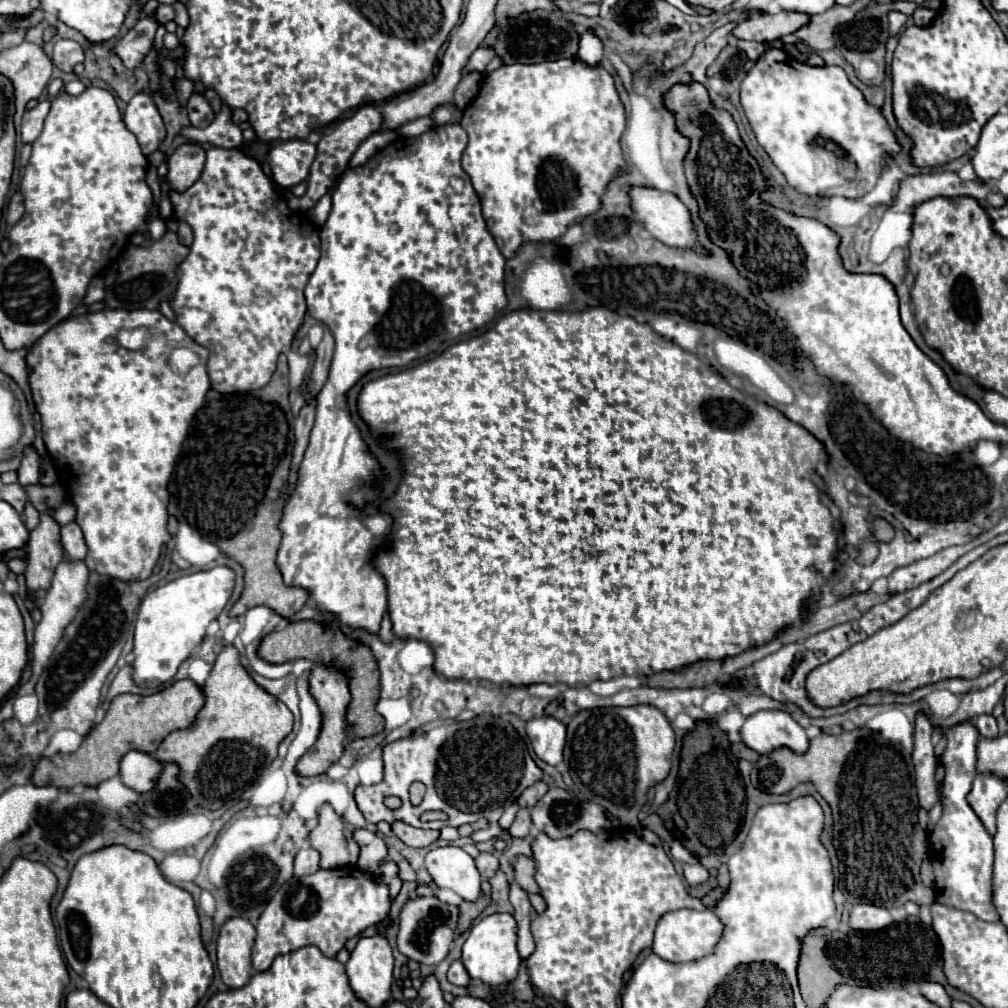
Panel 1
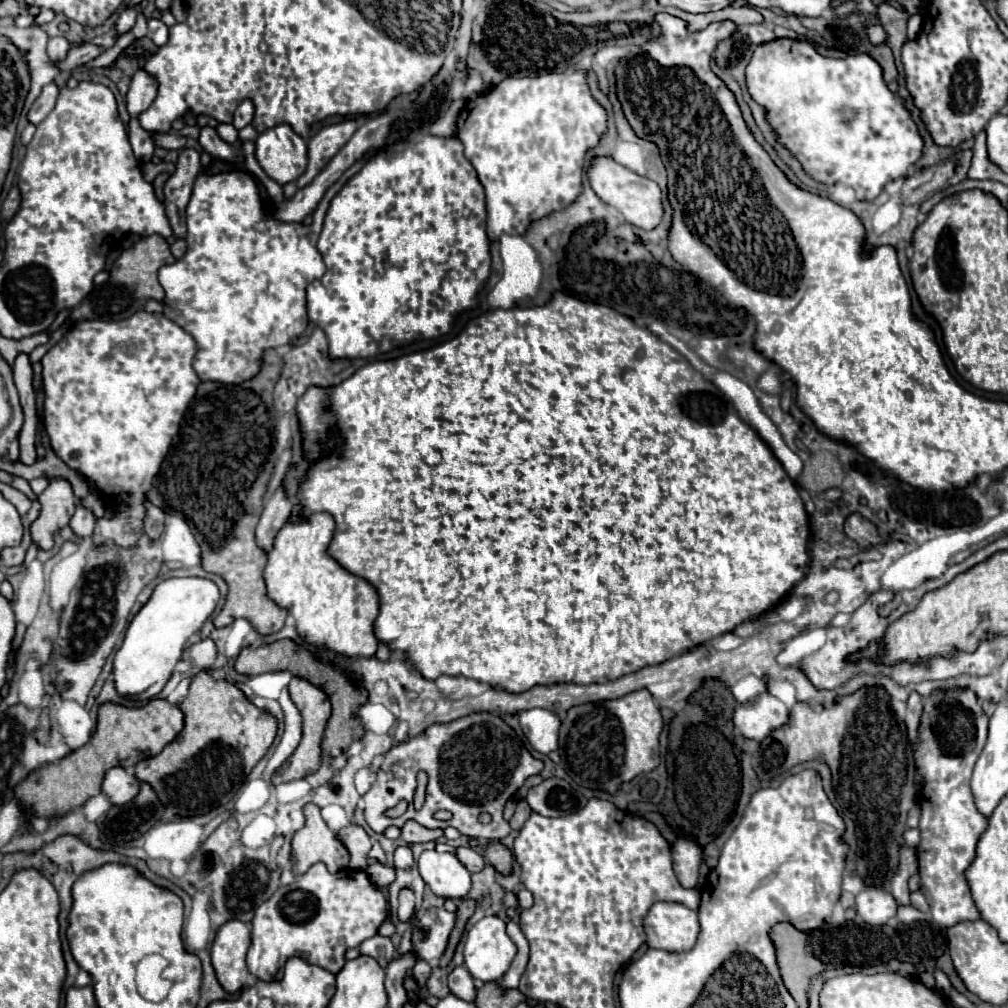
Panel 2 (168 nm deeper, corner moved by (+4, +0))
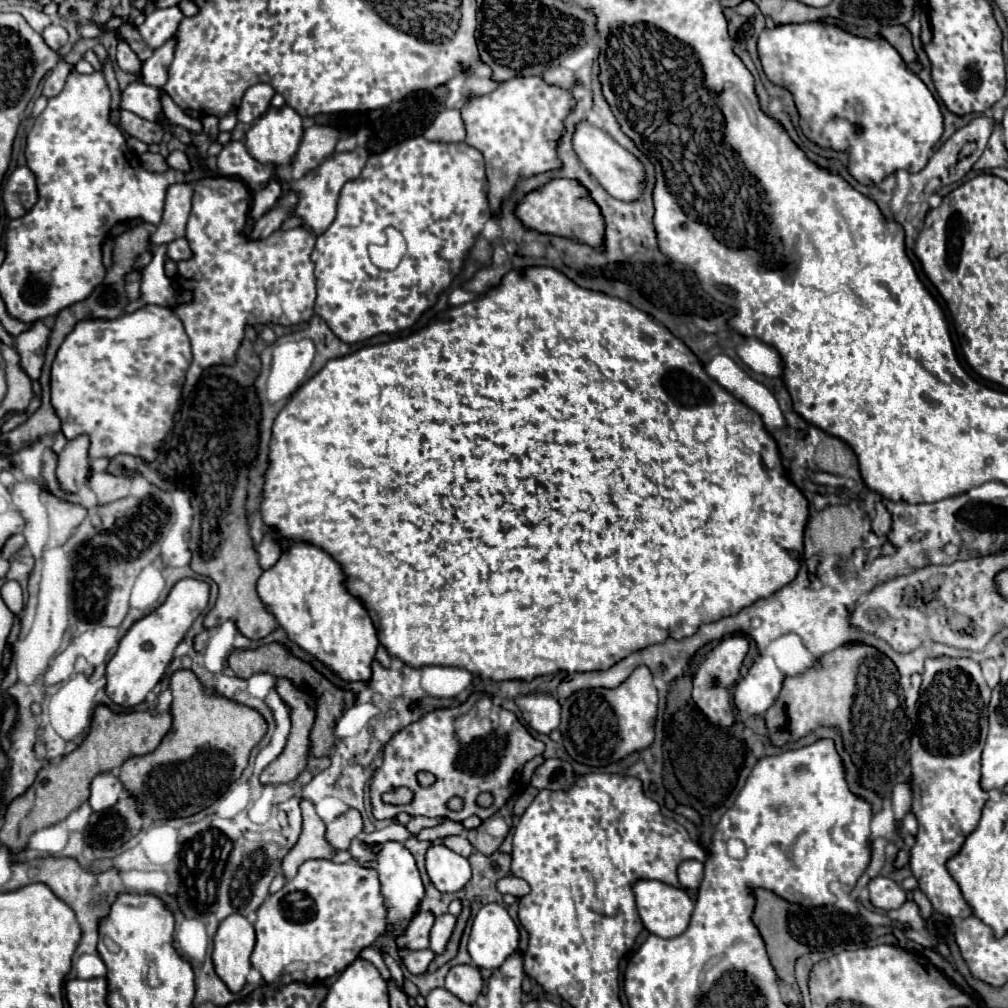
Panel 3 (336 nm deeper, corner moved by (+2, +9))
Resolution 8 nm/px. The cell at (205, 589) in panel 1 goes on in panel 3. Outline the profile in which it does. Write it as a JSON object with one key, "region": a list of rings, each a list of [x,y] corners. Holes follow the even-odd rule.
{"region":[[[185,578],[173,586],[167,600],[149,616],[137,620],[129,632],[121,638],[115,656],[107,664],[107,696],[123,706],[137,706],[145,700],[147,692],[161,680],[169,662],[173,660],[173,652],[177,644],[183,640],[185,632],[191,628],[193,620],[205,610],[209,600],[209,586],[203,580]]]}

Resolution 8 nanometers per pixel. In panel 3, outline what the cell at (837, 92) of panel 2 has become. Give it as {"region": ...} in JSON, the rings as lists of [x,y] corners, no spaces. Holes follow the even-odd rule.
{"region":[[[823,20],[803,24],[783,24],[765,28],[757,42],[759,58],[767,78],[793,92],[801,114],[801,128],[815,144],[849,152],[849,172],[861,184],[879,184],[897,170],[919,172],[931,158],[933,146],[943,134],[943,114],[939,102],[923,80],[913,74],[899,52],[883,38],[861,38],[825,24]]]}

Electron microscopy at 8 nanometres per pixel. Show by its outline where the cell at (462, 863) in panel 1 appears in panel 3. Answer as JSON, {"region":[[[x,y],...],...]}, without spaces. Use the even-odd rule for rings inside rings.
{"region":[[[443,844],[431,846],[427,850],[425,866],[431,882],[439,892],[457,892],[471,878],[471,868],[467,858],[455,854]]]}

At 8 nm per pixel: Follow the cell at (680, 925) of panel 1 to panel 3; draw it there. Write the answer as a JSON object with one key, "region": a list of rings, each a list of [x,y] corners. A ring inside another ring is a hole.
{"region":[[[639,880],[633,886],[643,926],[661,938],[673,938],[685,932],[693,902],[683,888],[659,880]]]}

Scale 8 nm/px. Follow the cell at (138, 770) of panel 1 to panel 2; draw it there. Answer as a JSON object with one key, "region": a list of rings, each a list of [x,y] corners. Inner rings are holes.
{"region":[[[117,765],[105,773],[103,793],[109,795],[113,805],[125,805],[133,799],[133,785],[135,789],[139,787],[139,781],[133,777],[133,773]]]}

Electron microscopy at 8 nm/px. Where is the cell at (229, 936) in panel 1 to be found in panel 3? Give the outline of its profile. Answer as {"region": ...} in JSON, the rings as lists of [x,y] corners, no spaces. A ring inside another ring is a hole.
{"region":[[[231,914],[219,924],[213,938],[211,958],[217,976],[233,994],[241,992],[245,986],[247,974],[251,970],[249,956],[253,952],[253,946],[255,930],[245,916]]]}

